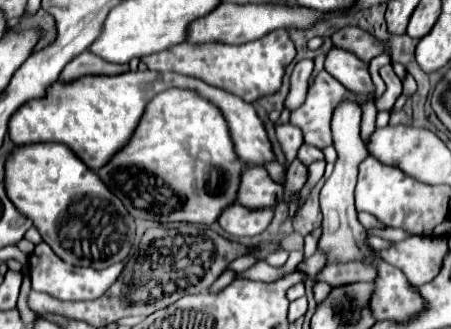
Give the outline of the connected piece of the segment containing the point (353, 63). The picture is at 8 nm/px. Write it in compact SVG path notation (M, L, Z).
M333 47L325 59L325 71L329 71L337 81L355 93L371 93L373 81L367 71L367 63L359 61L353 53Z

